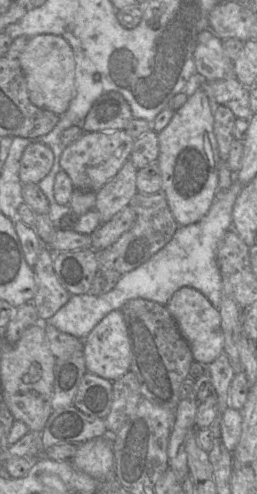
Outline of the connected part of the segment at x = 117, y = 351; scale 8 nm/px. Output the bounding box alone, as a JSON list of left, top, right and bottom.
[83,310,131,382]

